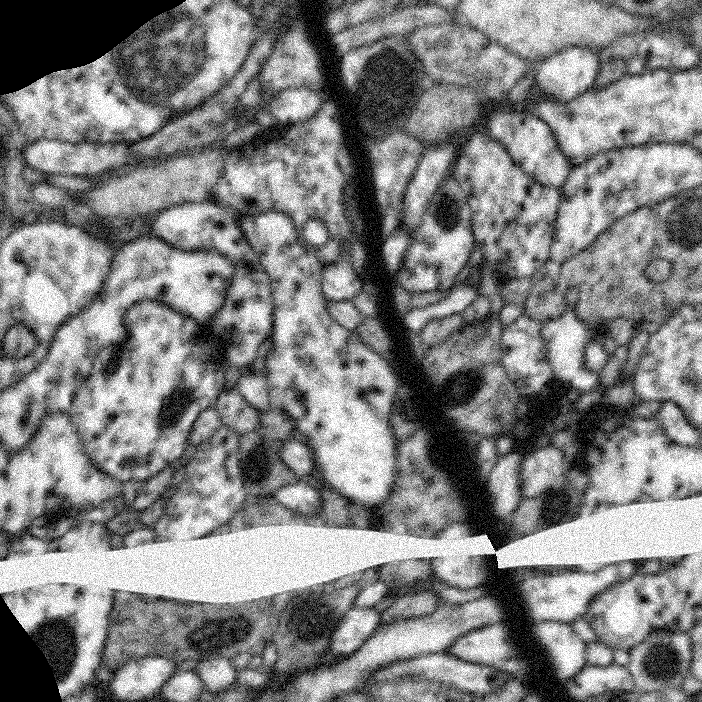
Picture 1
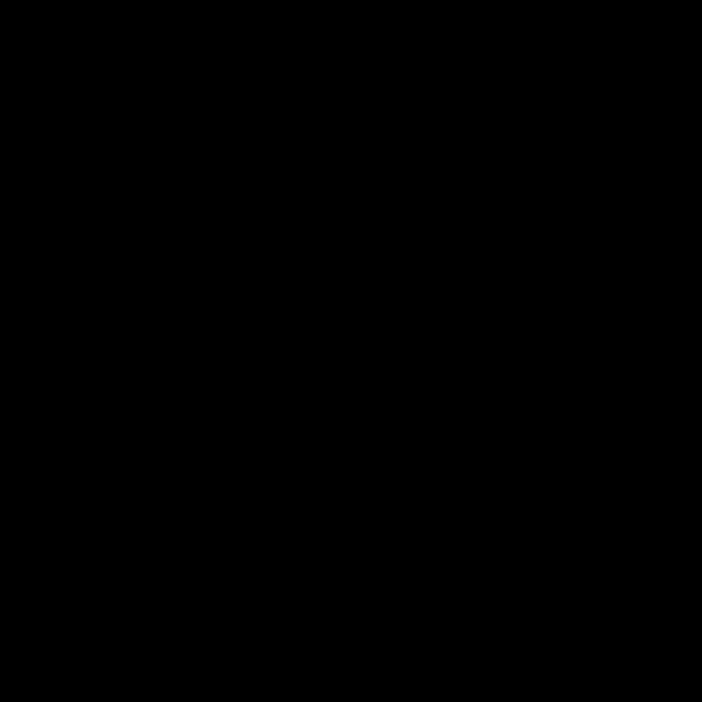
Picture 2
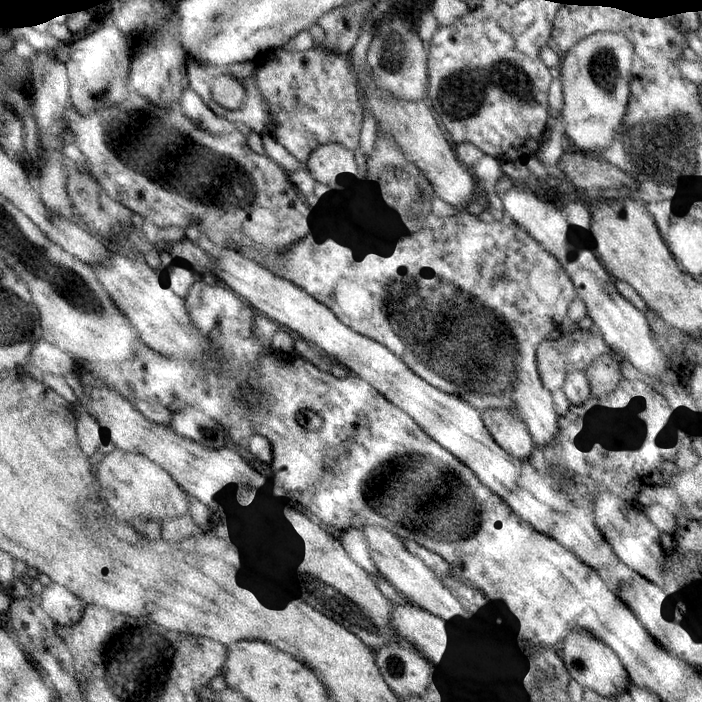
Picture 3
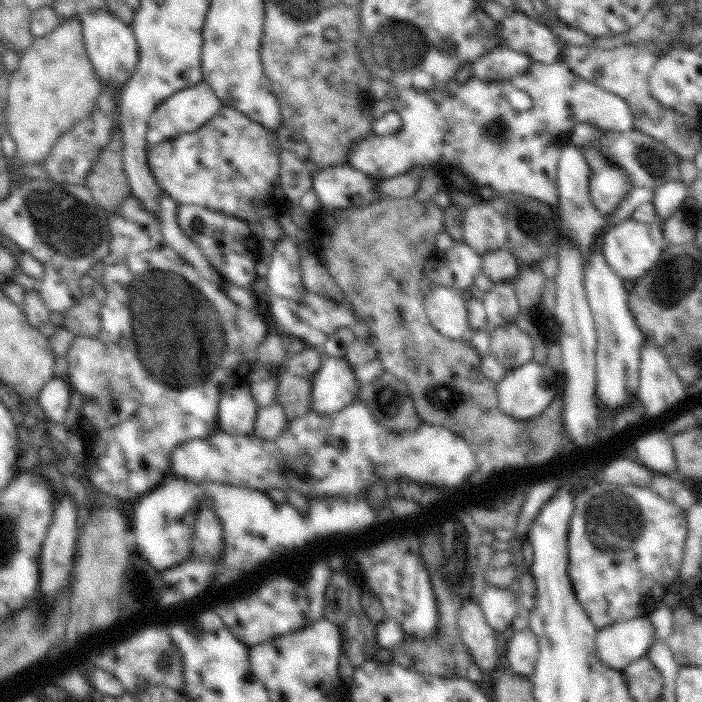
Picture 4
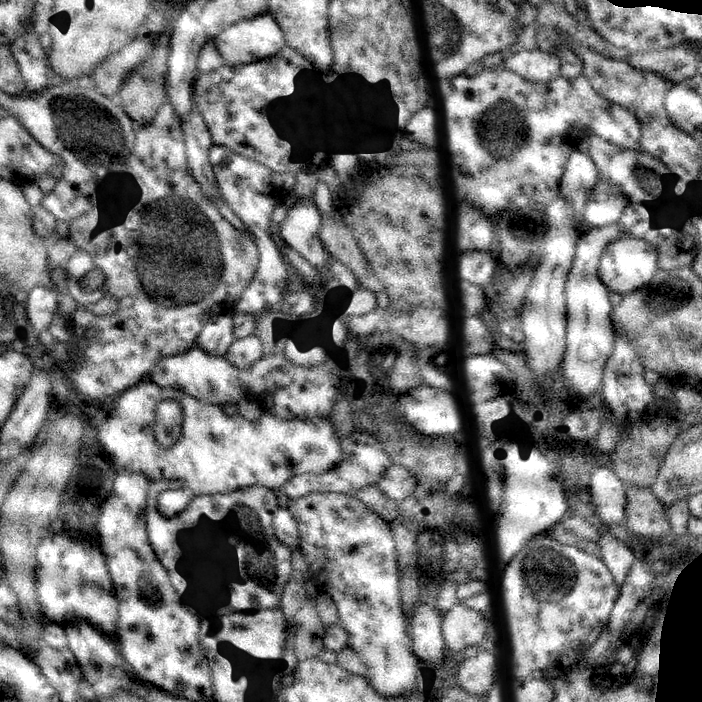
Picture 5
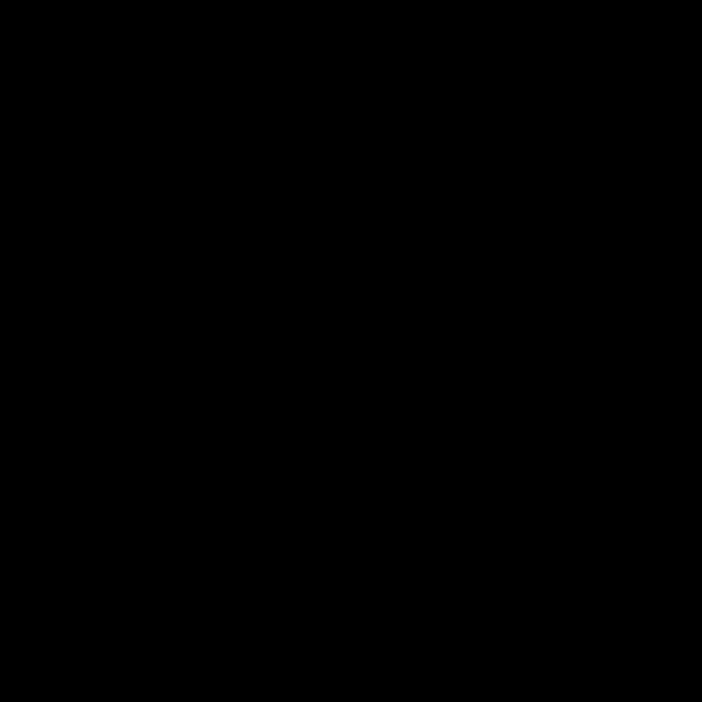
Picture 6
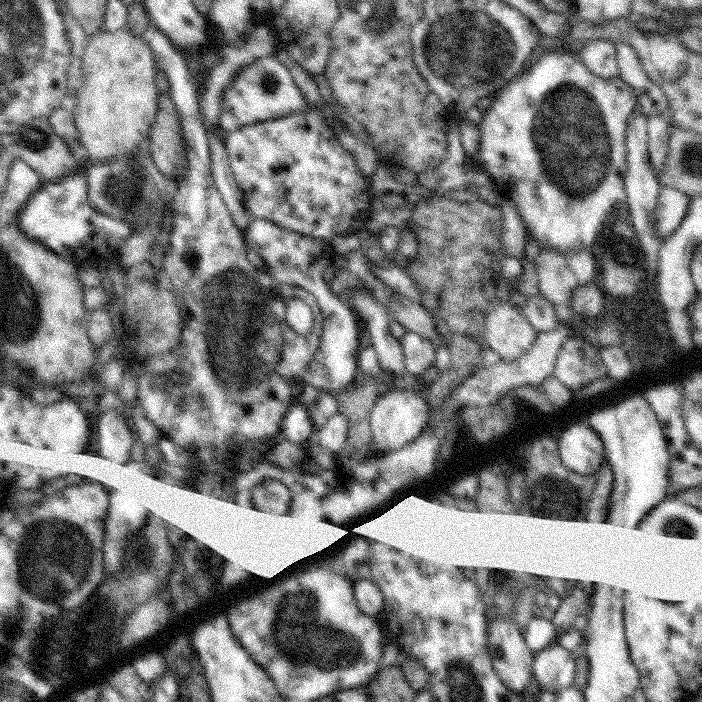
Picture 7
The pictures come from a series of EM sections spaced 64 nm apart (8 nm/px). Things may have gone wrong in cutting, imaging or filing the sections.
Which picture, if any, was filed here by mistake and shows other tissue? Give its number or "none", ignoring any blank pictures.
3

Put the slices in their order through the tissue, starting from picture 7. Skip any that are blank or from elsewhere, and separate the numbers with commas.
7, 5, 4, 1

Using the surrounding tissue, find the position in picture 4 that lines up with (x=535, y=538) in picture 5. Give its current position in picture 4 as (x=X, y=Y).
(x=594, y=483)

